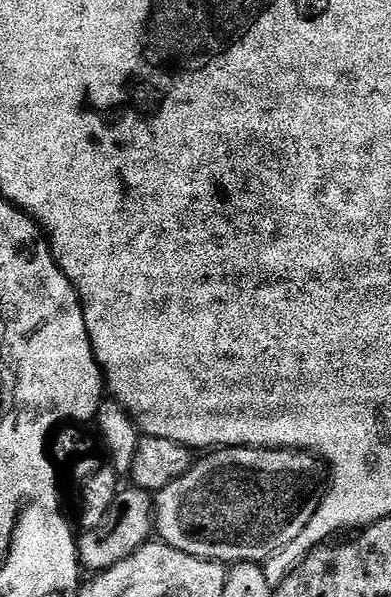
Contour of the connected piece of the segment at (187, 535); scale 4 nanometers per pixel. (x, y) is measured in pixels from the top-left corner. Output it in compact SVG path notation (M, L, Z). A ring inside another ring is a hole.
M226 446L213 449L205 453L201 460L193 461L192 467L174 484L162 488L154 498L154 530L158 535L159 541L165 542L168 546L178 548L195 558L202 558L214 562L223 562L225 564L235 564L238 562L259 562L269 558L278 548L286 548L290 540L295 540L298 532L314 520L314 512L322 504L325 493L330 485L330 471L323 458L317 458L316 455L308 453L306 450L255 450L253 446Z

